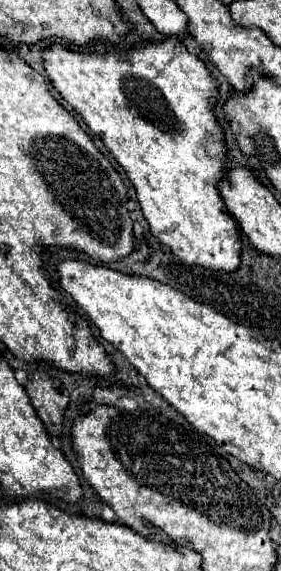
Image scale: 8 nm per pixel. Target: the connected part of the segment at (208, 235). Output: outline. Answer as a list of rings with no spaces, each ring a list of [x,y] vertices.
[[[169,36],[157,44],[141,44],[129,50],[127,56],[79,54],[55,44],[43,50],[43,58],[53,86],[127,172],[151,234],[185,266],[235,272],[241,264],[241,232],[219,194],[219,182],[227,174],[229,158],[225,132],[213,112],[219,86],[207,66],[177,36]]]

